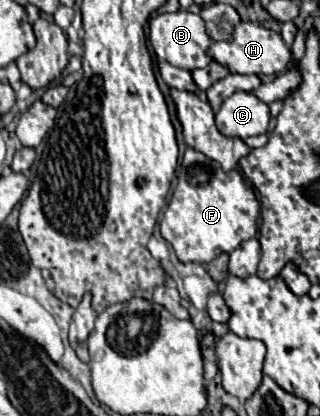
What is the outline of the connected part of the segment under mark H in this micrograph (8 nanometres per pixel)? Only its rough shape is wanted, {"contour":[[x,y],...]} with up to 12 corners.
{"contour":[[240,22],[208,56],[232,74],[274,76],[288,68],[282,36]]}

